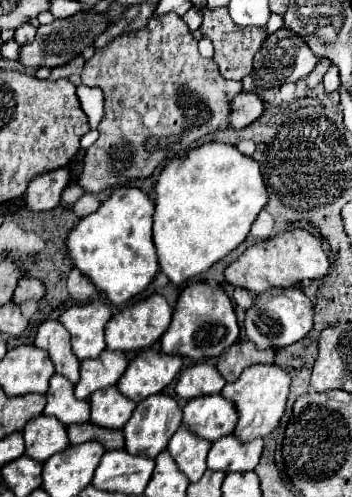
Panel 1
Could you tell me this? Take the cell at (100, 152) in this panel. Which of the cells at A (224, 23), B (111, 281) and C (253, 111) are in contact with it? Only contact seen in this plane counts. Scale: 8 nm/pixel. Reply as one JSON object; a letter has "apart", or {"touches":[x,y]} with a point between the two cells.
{"A":{"touches":[221,72]},"B":{"touches":[121,186]},"C":{"touches":[230,109]}}

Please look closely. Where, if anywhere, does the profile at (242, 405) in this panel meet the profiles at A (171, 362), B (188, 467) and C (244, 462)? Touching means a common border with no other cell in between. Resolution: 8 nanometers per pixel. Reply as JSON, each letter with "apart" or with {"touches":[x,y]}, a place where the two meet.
{"A":"apart","B":"apart","C":{"touches":[247,441]}}

